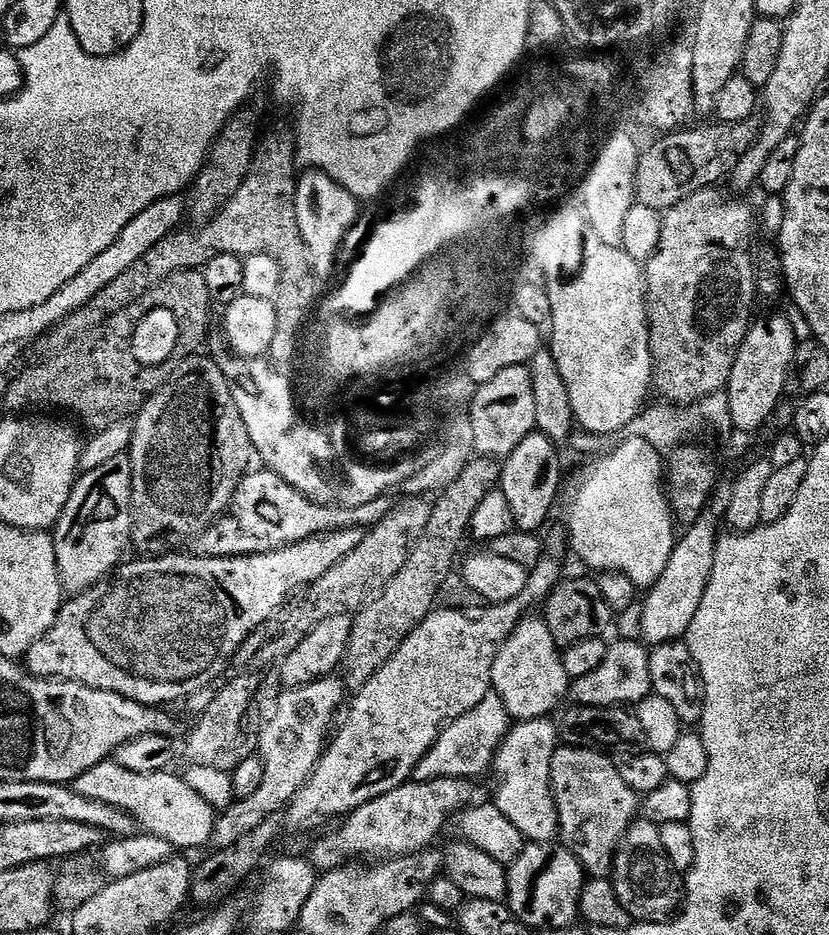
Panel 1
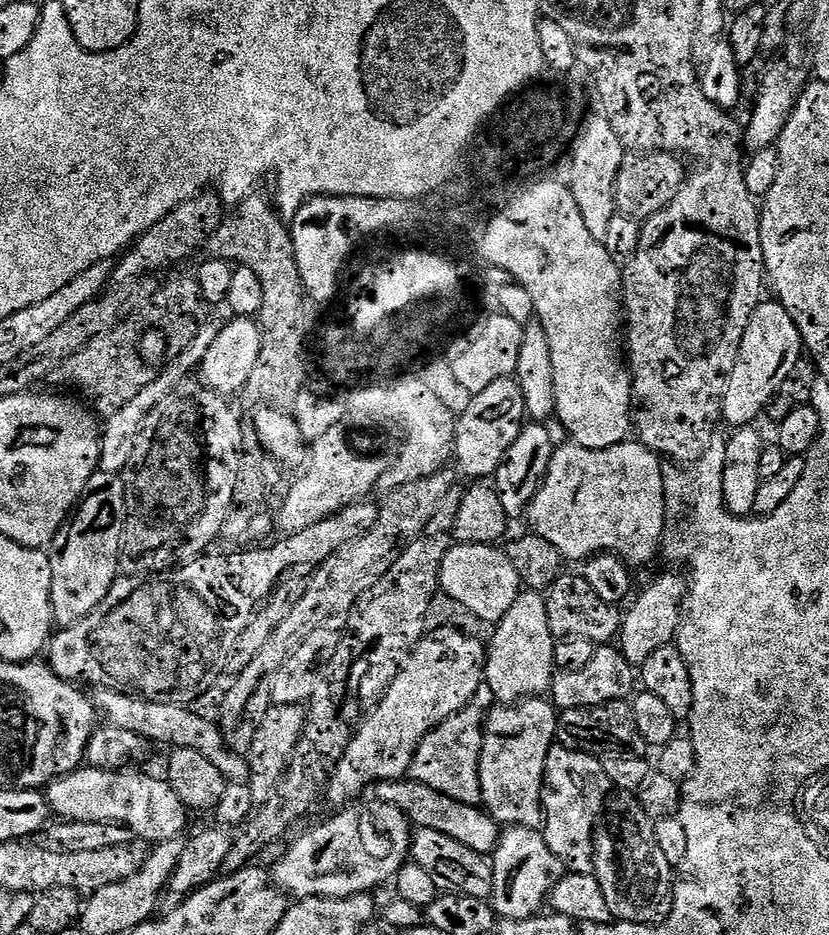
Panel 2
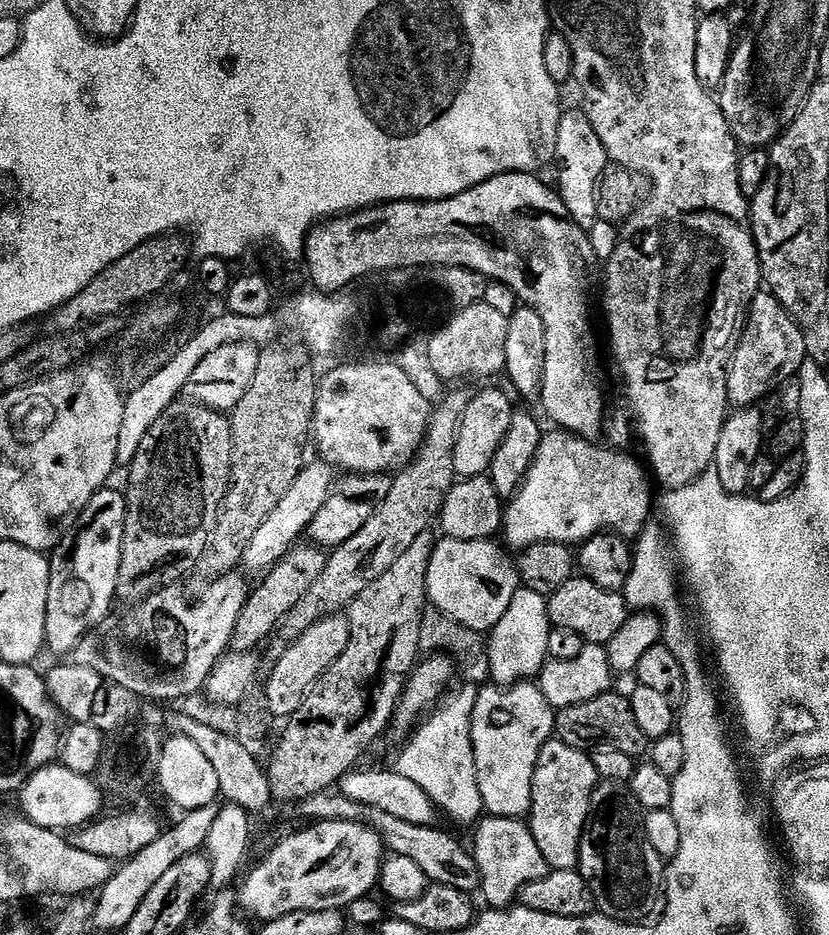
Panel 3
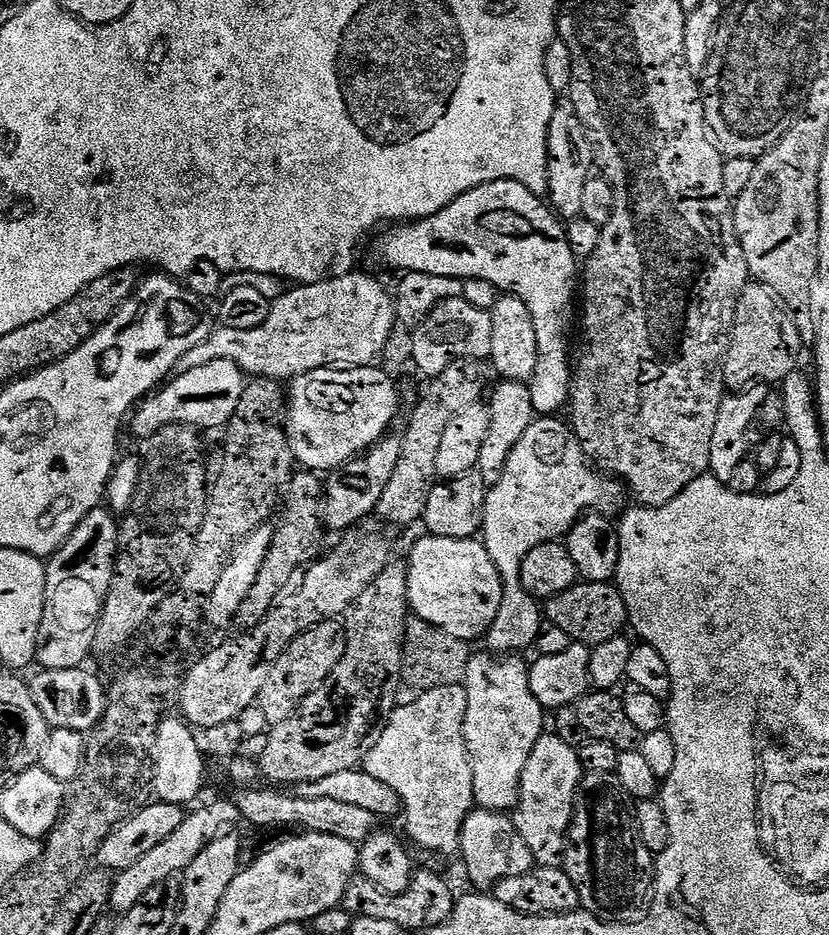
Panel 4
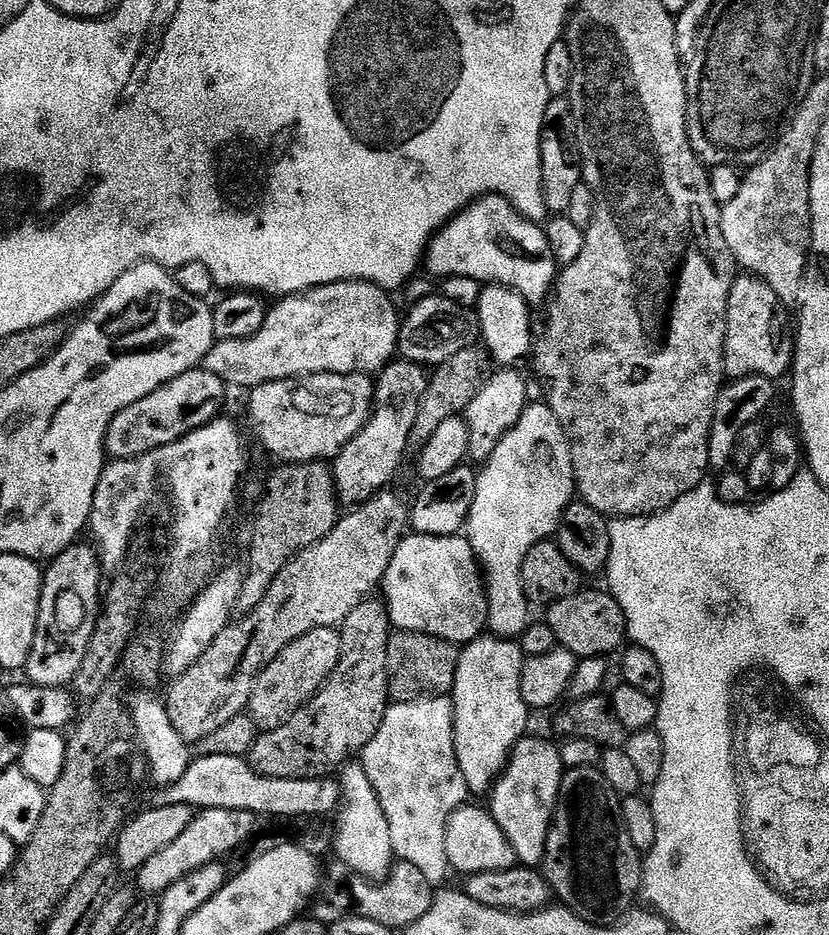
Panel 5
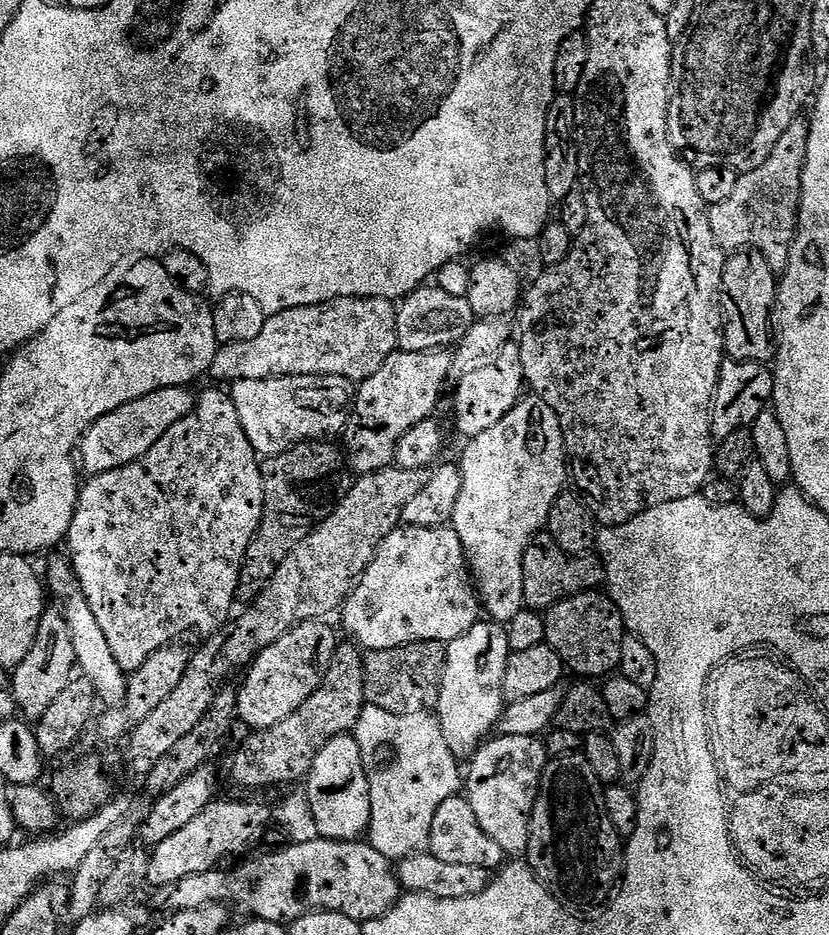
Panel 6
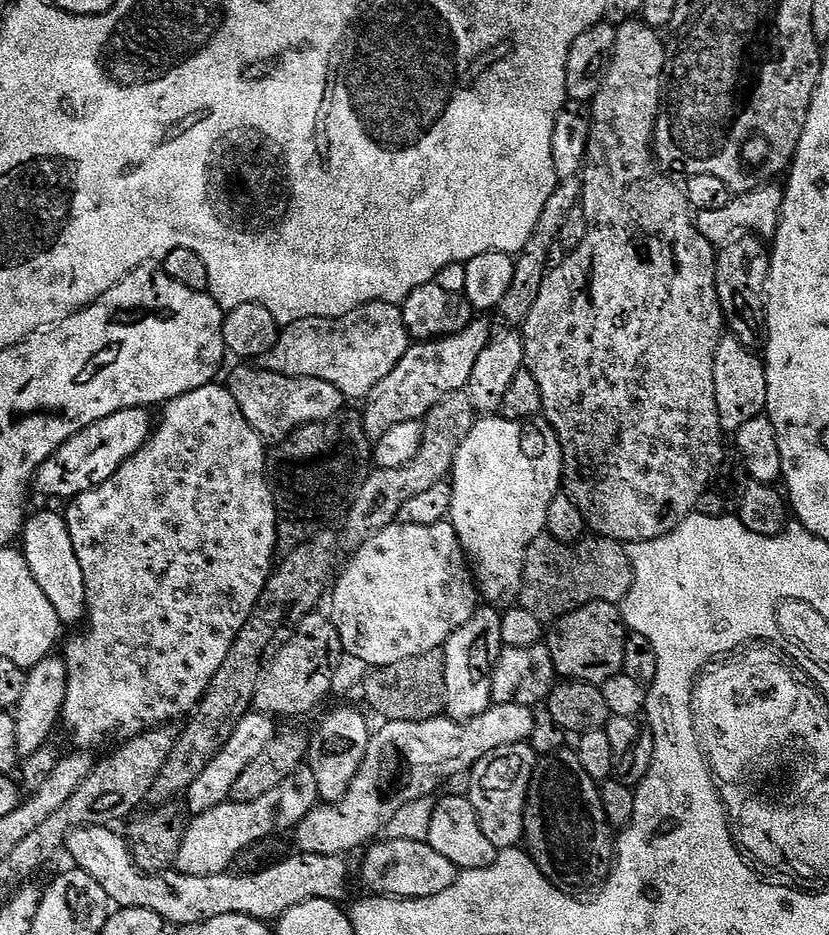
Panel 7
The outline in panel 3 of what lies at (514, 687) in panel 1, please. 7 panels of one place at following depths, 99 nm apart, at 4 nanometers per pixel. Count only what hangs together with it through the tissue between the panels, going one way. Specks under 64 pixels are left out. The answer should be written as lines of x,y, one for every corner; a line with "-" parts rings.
518,590
514,598
510,598
510,606
506,606
506,614
502,614
498,626
492,628
486,640
491,683
496,686
507,686
539,677
549,659
547,640
553,627
551,618
548,617
545,597
536,592

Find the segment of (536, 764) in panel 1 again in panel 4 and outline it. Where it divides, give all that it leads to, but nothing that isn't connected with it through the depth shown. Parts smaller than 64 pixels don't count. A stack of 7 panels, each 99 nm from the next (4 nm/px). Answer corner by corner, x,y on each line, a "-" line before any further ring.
487,654
488,656
473,655
468,662
468,668
464,671
464,693
468,696
468,705
464,711
464,746
468,749
468,765
472,768
472,789
474,790
474,798
476,804
482,808
488,808
492,812
507,813
509,810
515,809
517,799
520,795
520,775
526,766
526,762
530,758
530,754
534,750
534,746
538,742
540,736
545,735
544,716
546,709
540,705
538,698
534,698
534,694
530,690
528,682
529,665
524,664
523,655
520,654

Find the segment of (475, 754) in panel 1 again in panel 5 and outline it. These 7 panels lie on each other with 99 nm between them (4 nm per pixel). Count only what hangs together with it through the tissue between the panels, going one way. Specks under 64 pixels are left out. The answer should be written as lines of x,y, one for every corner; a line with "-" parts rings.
428,694
408,703
393,703
384,713
380,729
364,747
362,763
366,778
370,778
370,786
374,786
380,808
384,811
384,822
388,825
388,838
395,855
407,867
417,868
429,885
442,883
450,873
446,854
448,819
470,800
468,783
456,761
451,699
444,694

